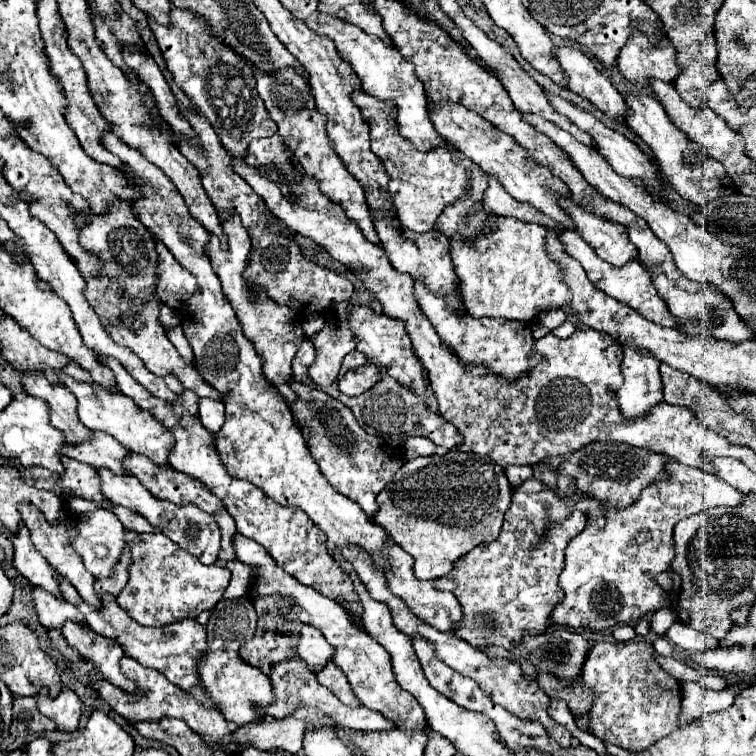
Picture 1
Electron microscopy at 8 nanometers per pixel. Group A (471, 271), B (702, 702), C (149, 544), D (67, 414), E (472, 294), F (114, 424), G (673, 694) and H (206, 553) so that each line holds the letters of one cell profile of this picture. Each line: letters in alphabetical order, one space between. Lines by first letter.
A E
B
C
D
F
G
H

